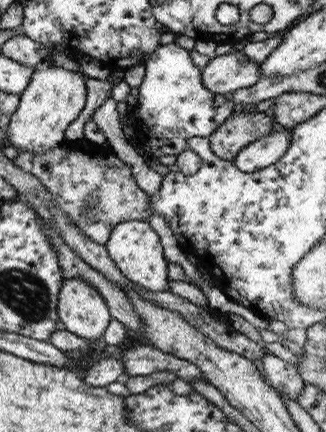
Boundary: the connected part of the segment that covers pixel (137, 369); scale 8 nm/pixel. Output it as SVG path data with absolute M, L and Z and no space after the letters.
M149 343L131 347L131 349L121 347L118 351L123 353L121 354L121 361L123 361L123 367L125 367L124 377L147 376L153 372L167 370L177 372L179 378L183 378L190 383L199 378L205 380L201 369L197 365L165 353Z

